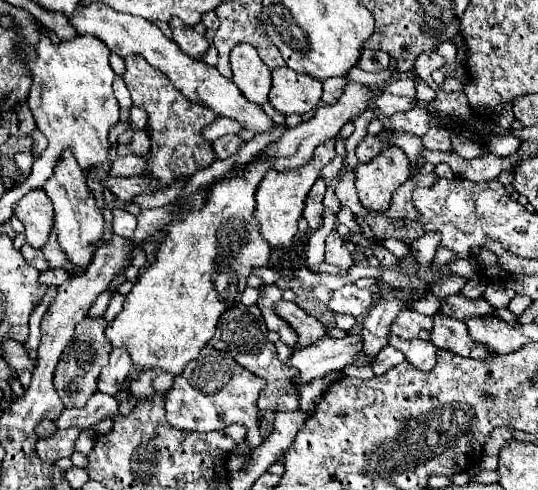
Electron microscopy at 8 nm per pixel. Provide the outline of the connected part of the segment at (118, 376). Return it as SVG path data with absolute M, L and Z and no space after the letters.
M117 348L117 350L111 350L111 356L109 356L109 364L107 368L103 368L101 376L99 376L99 384L97 384L97 390L103 392L103 394L117 394L123 386L123 382L129 380L133 368L131 368L131 358L127 354L125 348Z

